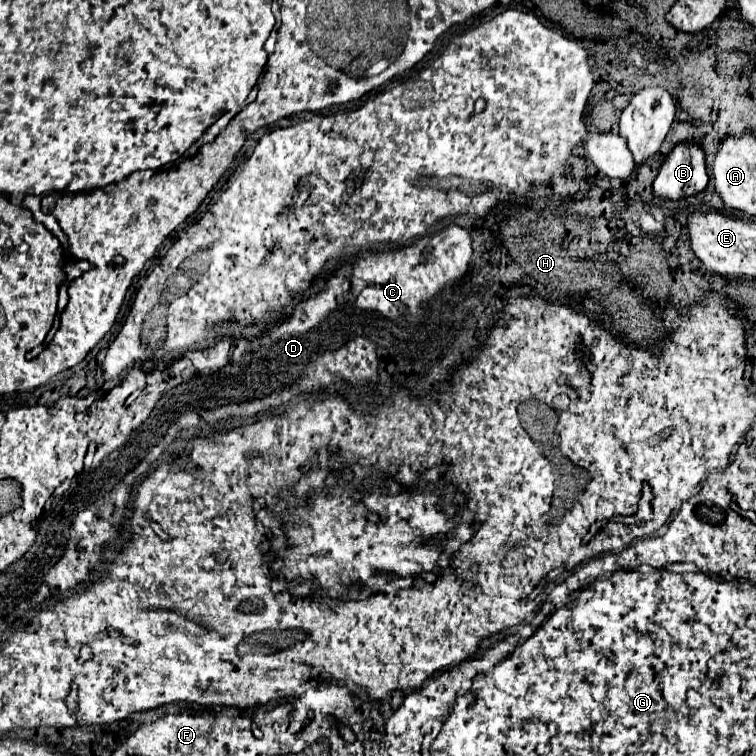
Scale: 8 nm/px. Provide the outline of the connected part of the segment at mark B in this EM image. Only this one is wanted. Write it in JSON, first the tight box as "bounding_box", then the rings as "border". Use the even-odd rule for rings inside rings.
{"bounding_box":[653,142,707,200],"border":[[[679,142],[673,146],[673,150],[667,154],[665,162],[659,168],[659,174],[653,182],[655,196],[665,196],[671,200],[677,200],[681,196],[693,196],[697,192],[703,192],[707,188],[707,170],[705,170],[705,152],[697,142]]]}

